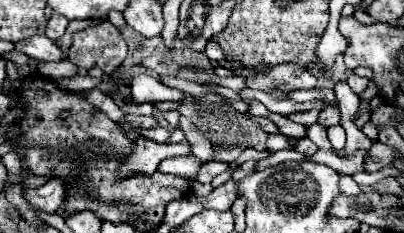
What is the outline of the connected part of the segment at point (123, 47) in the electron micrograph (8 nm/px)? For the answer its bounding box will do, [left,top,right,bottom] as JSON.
[69,20,127,74]

